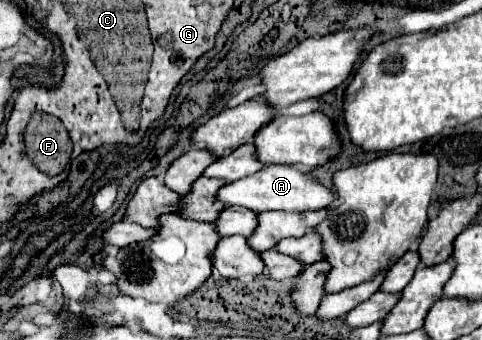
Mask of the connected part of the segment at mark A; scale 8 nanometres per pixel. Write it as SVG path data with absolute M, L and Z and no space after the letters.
M266 166L258 174L252 174L248 178L236 180L232 184L226 184L220 188L218 198L228 206L246 206L256 212L264 210L284 210L284 212L308 212L308 210L322 210L330 208L336 200L334 192L320 184L312 174L302 172L294 166Z

